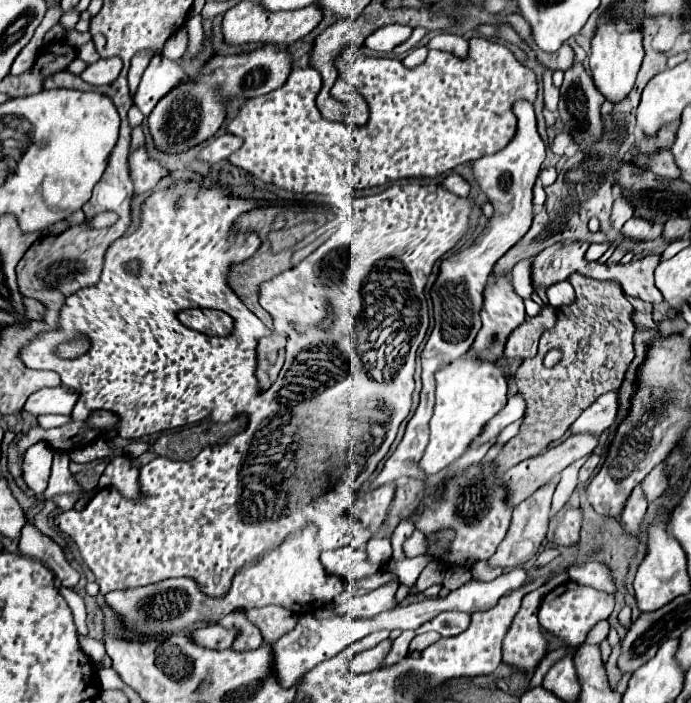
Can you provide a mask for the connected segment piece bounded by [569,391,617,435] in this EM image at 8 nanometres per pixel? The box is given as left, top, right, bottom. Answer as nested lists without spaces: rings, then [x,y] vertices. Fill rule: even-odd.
[[[617,391],[601,395],[585,413],[571,425],[571,435],[581,435],[589,431],[591,435],[601,435],[617,415]]]

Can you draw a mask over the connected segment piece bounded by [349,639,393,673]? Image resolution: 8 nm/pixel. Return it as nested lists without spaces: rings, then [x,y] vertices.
[[[383,639],[381,643],[377,643],[373,649],[361,651],[357,653],[351,661],[349,661],[350,671],[353,673],[369,673],[373,669],[379,669],[381,663],[385,661],[387,653],[391,651],[393,641],[391,639]]]

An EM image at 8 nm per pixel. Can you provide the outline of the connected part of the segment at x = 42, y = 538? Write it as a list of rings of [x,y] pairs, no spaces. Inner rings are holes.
[[[27,521],[21,529],[19,553],[45,563],[65,587],[73,587],[79,581],[79,573],[67,563],[61,545],[57,545],[51,537],[43,535],[31,521]]]

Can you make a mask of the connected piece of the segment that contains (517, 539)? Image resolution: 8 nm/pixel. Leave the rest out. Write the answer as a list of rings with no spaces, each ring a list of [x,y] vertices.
[[[549,481],[543,487],[539,487],[533,495],[529,495],[529,499],[525,499],[523,503],[519,503],[513,509],[513,521],[511,527],[507,531],[507,537],[503,539],[503,543],[499,545],[497,553],[489,559],[489,565],[499,565],[499,567],[521,567],[523,563],[527,563],[531,557],[535,557],[541,541],[545,539],[547,533],[547,525],[549,525],[549,505],[551,505],[551,497],[553,491],[557,487],[557,481]]]

